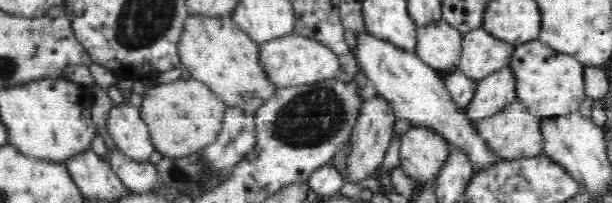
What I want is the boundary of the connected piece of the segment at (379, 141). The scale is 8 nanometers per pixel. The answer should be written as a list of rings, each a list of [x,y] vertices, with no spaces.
[[[376,96],[364,107],[364,112],[358,117],[356,125],[350,136],[350,153],[347,156],[347,179],[348,182],[359,182],[370,177],[381,165],[382,160],[394,133],[394,119],[392,107],[382,97]]]

